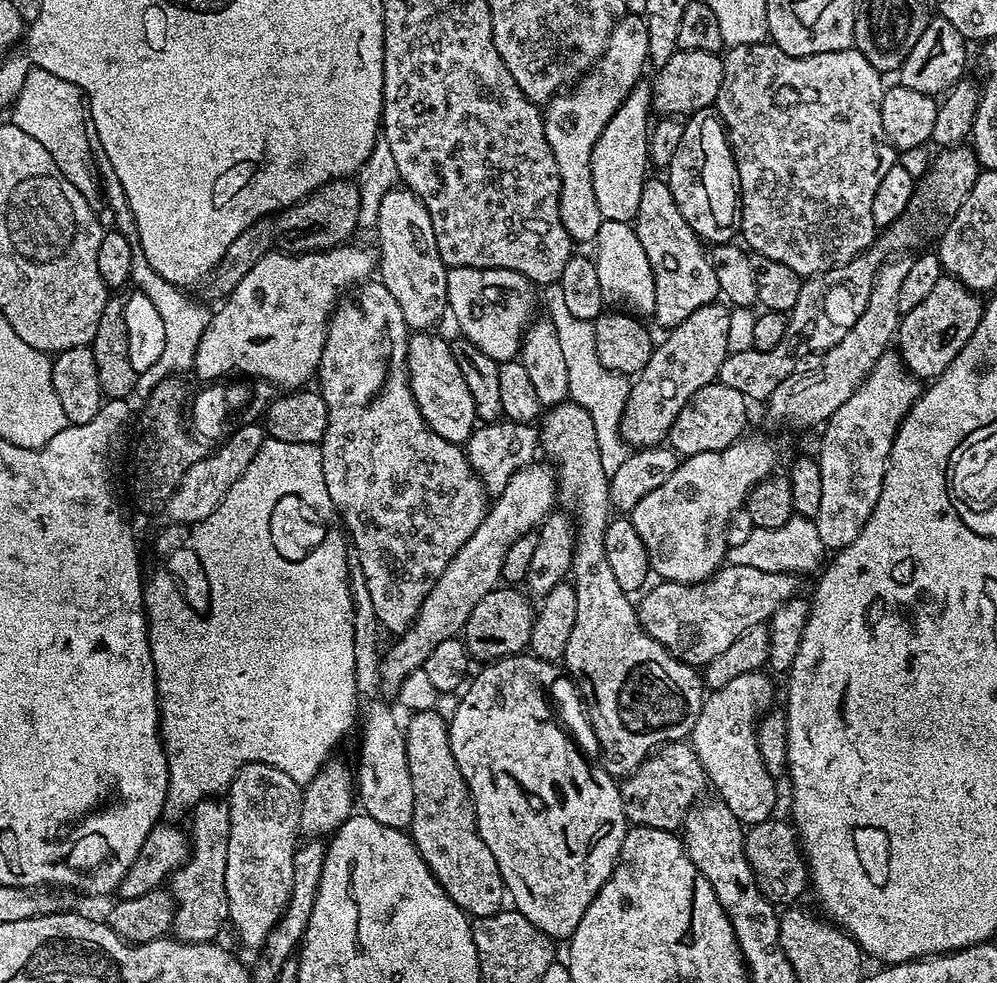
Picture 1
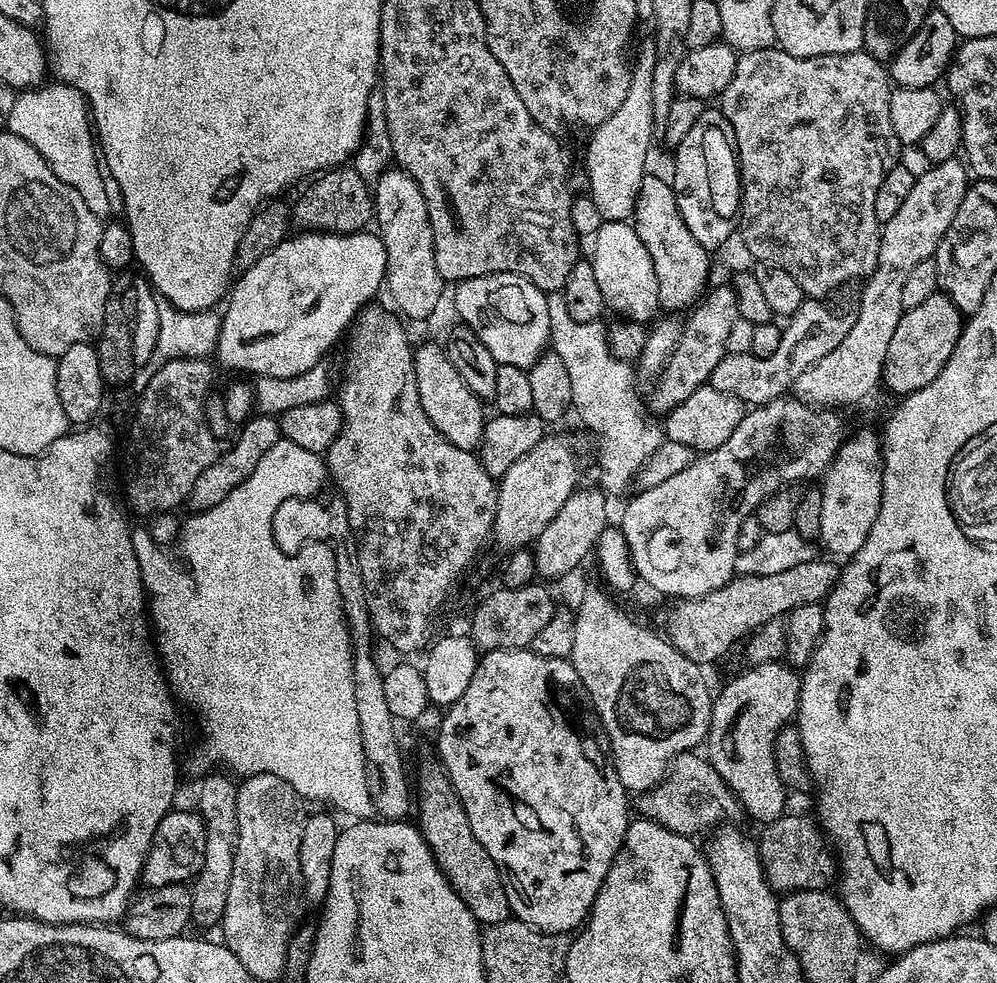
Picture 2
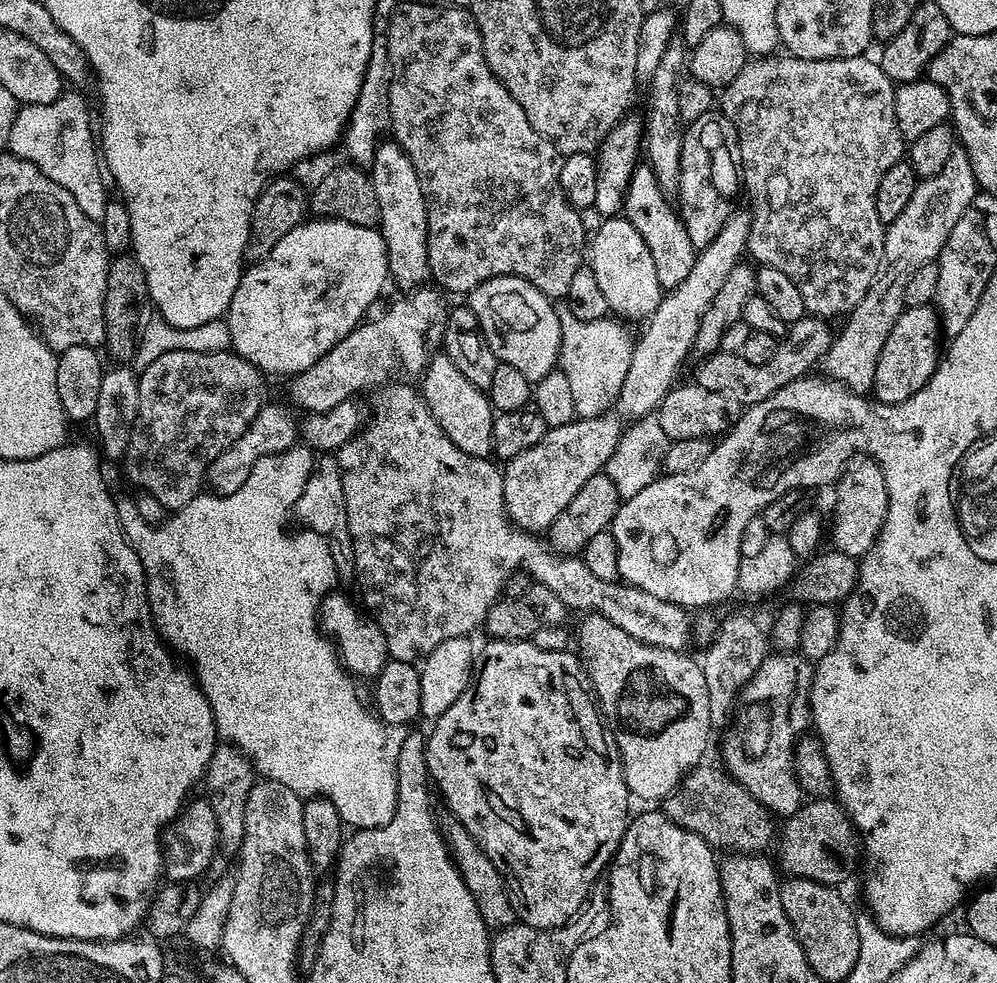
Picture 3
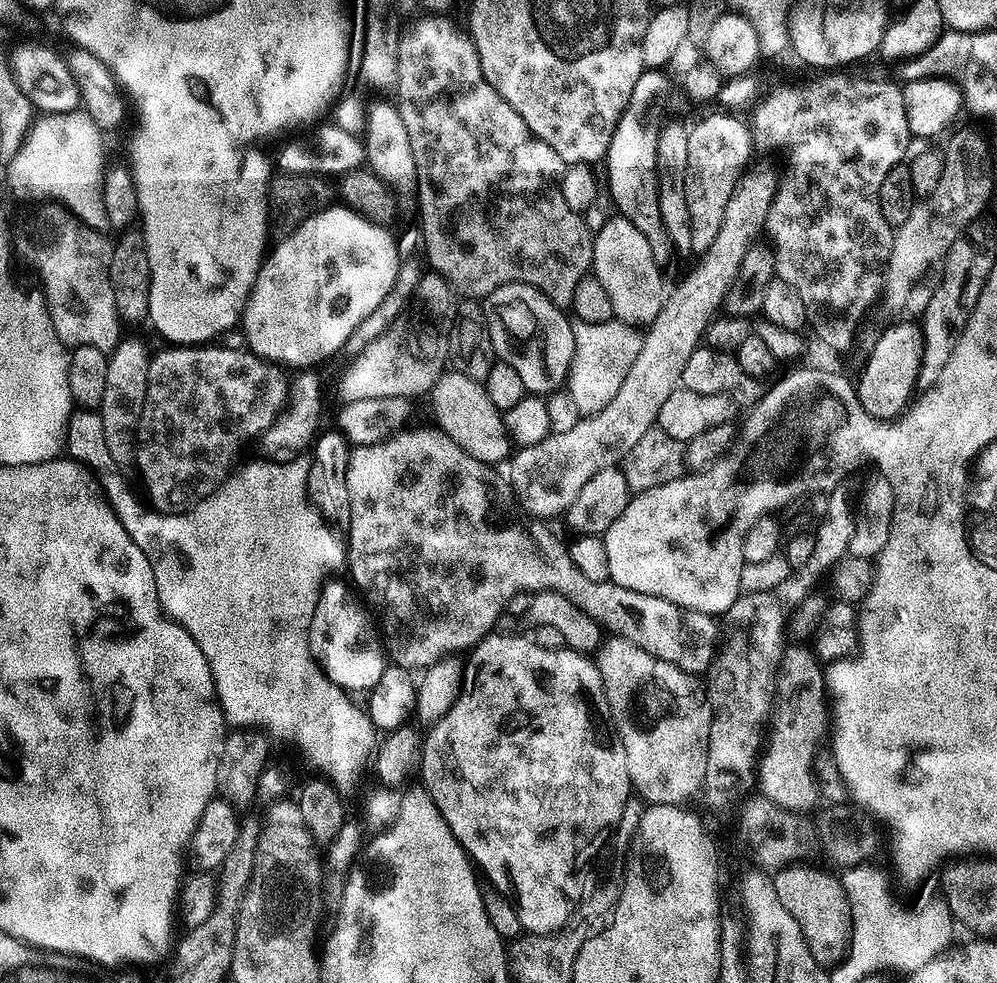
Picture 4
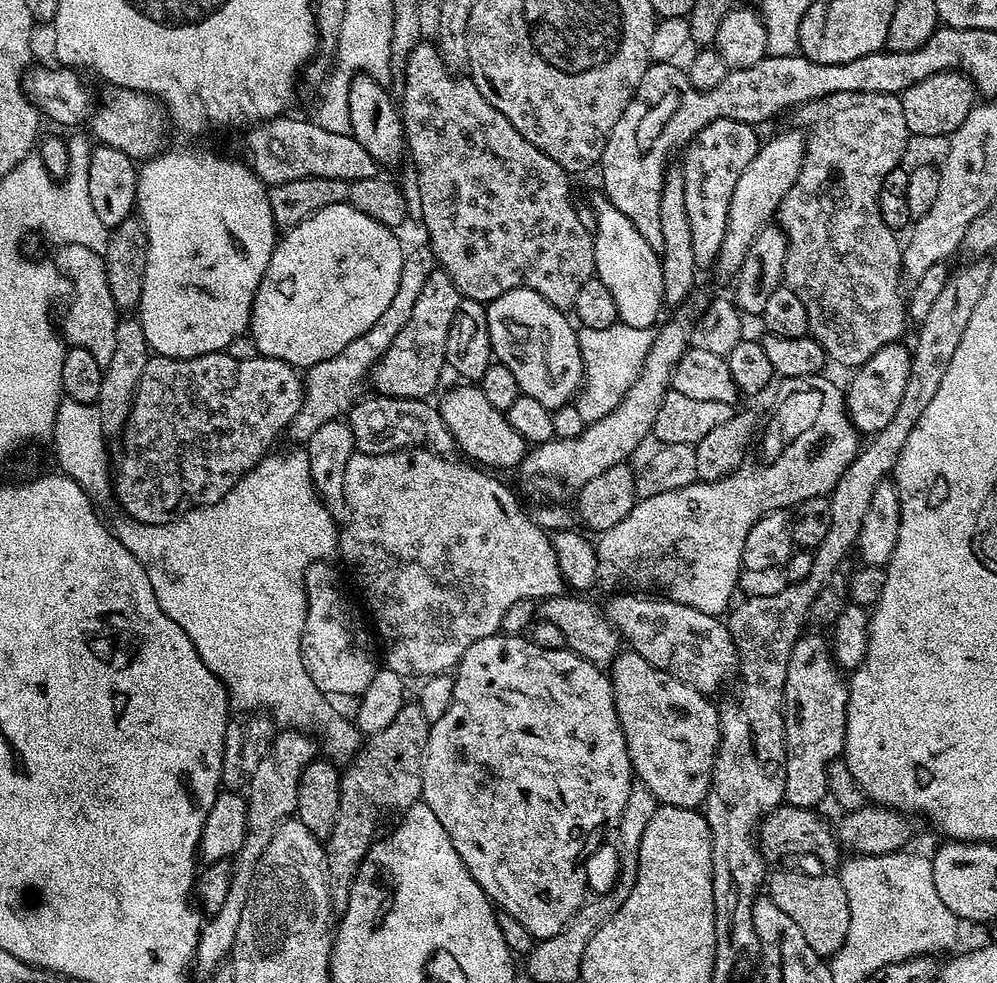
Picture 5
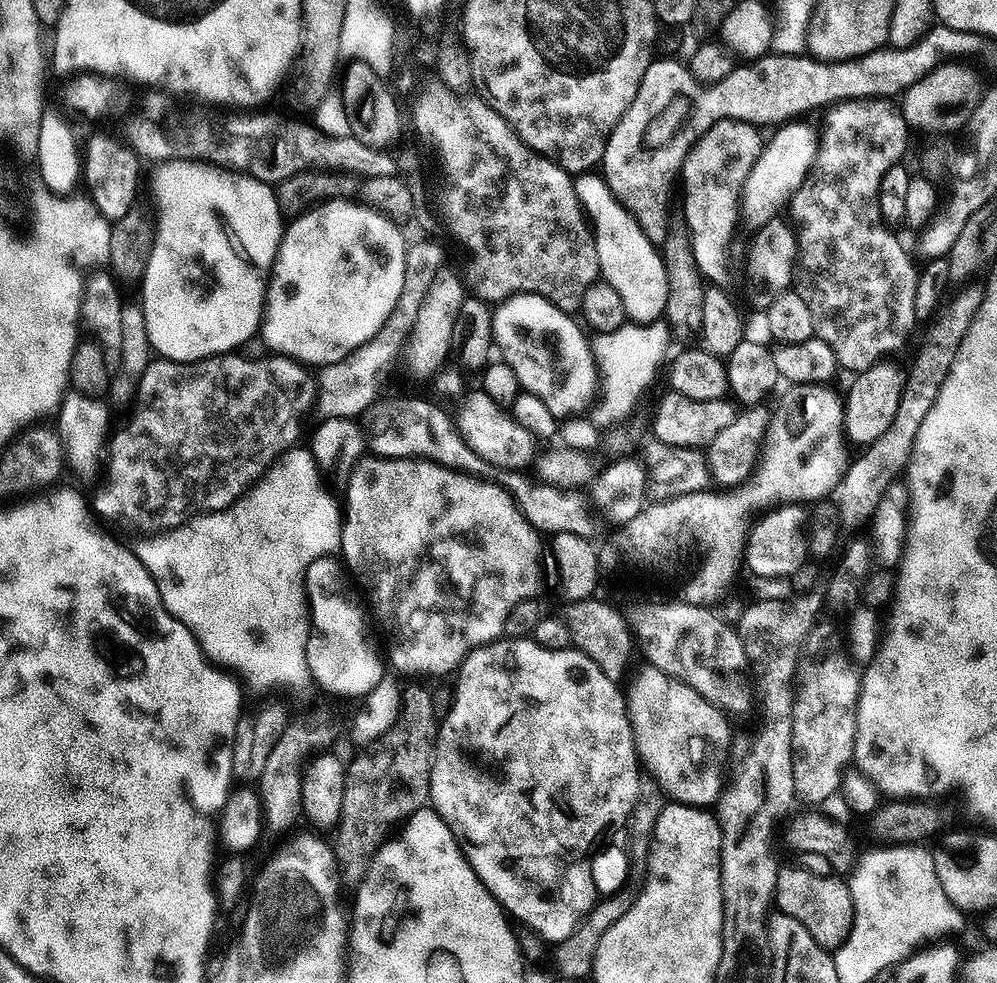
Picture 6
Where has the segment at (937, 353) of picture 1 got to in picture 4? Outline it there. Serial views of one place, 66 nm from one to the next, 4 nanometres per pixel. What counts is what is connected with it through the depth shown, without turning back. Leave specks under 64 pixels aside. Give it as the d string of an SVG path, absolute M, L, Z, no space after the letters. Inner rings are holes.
M904 318L901 324L892 324L872 344L868 361L855 381L856 396L872 417L878 420L894 420L908 407L917 391L916 379L922 366L924 330L919 323ZM912 323L912 324L911 324ZM913 392L913 396L912 396ZM912 396L912 397L911 397Z

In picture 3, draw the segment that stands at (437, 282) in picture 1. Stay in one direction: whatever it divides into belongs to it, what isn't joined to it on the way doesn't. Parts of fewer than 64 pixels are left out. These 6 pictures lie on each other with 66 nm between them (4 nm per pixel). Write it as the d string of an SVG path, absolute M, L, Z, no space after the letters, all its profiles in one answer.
M384 138L376 145L374 162L370 165L374 194L378 194L380 223L378 234L388 251L388 275L397 280L404 290L415 290L427 285L428 270L428 207L414 170L414 162L402 151L395 139Z

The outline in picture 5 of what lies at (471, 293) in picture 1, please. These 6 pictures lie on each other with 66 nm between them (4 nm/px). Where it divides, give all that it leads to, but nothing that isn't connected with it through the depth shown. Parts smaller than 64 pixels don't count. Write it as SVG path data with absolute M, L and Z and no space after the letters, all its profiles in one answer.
M509 288L487 309L493 357L518 378L521 393L538 398L550 410L569 403L582 387L580 337L577 329L572 329L573 321L529 288Z

